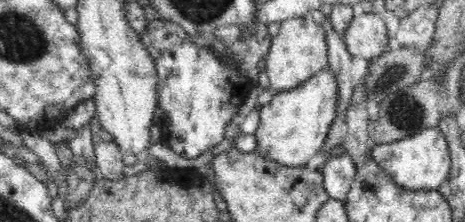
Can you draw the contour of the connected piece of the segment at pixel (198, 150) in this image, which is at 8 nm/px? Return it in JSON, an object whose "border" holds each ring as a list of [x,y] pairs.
{"border":[[[156,18],[148,23],[147,30],[139,33],[139,39],[147,47],[155,59],[157,67],[157,93],[159,93],[159,106],[165,111],[166,118],[163,118],[158,129],[158,138],[161,144],[173,149],[175,153],[185,158],[197,158],[205,150],[217,146],[225,141],[225,128],[228,123],[239,112],[238,107],[246,99],[254,83],[235,67],[235,63],[224,62],[218,55],[209,48],[196,46],[191,40],[188,32],[179,24],[167,19]]]}

